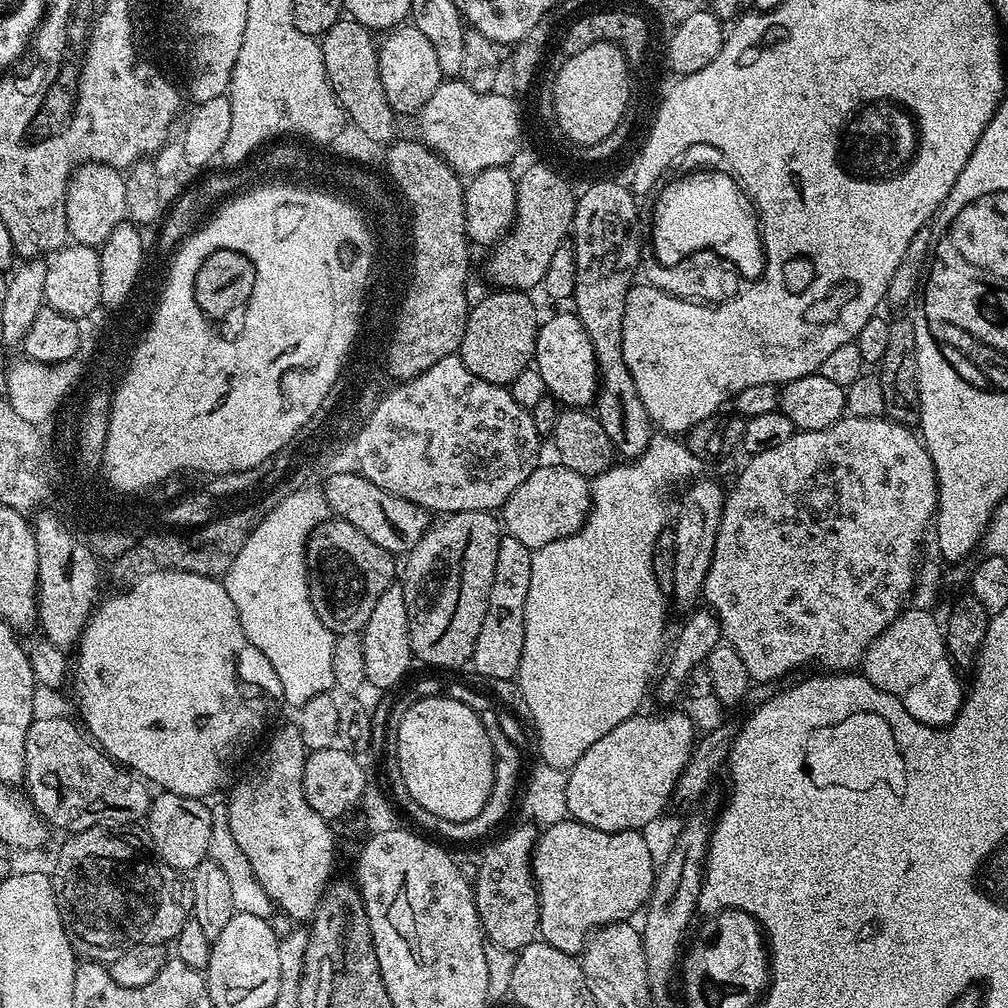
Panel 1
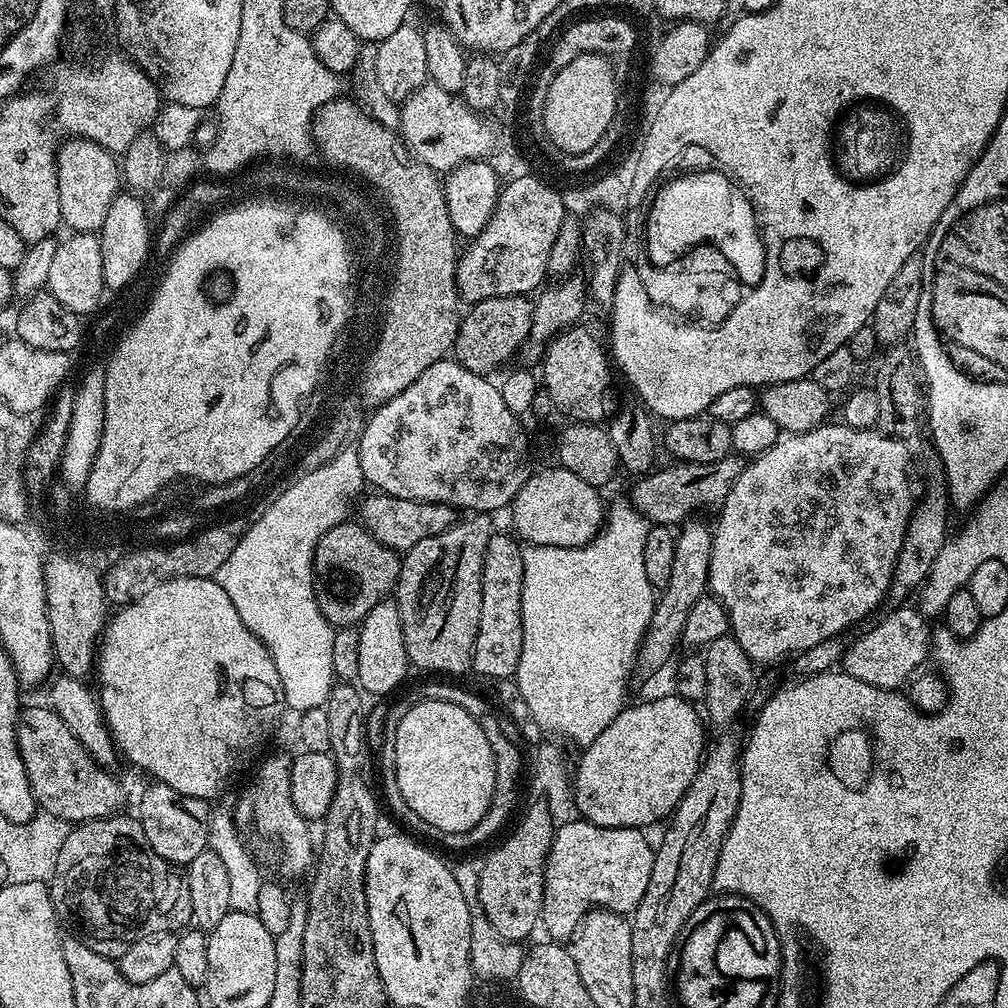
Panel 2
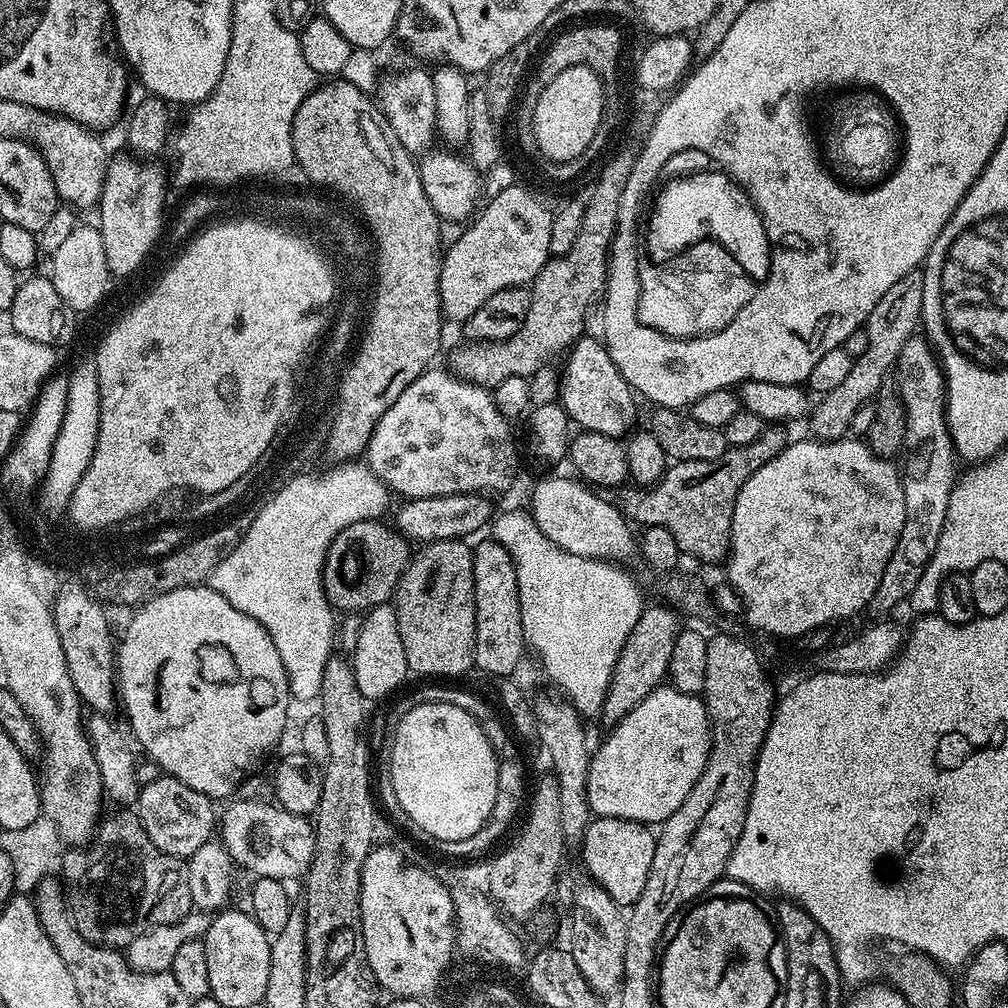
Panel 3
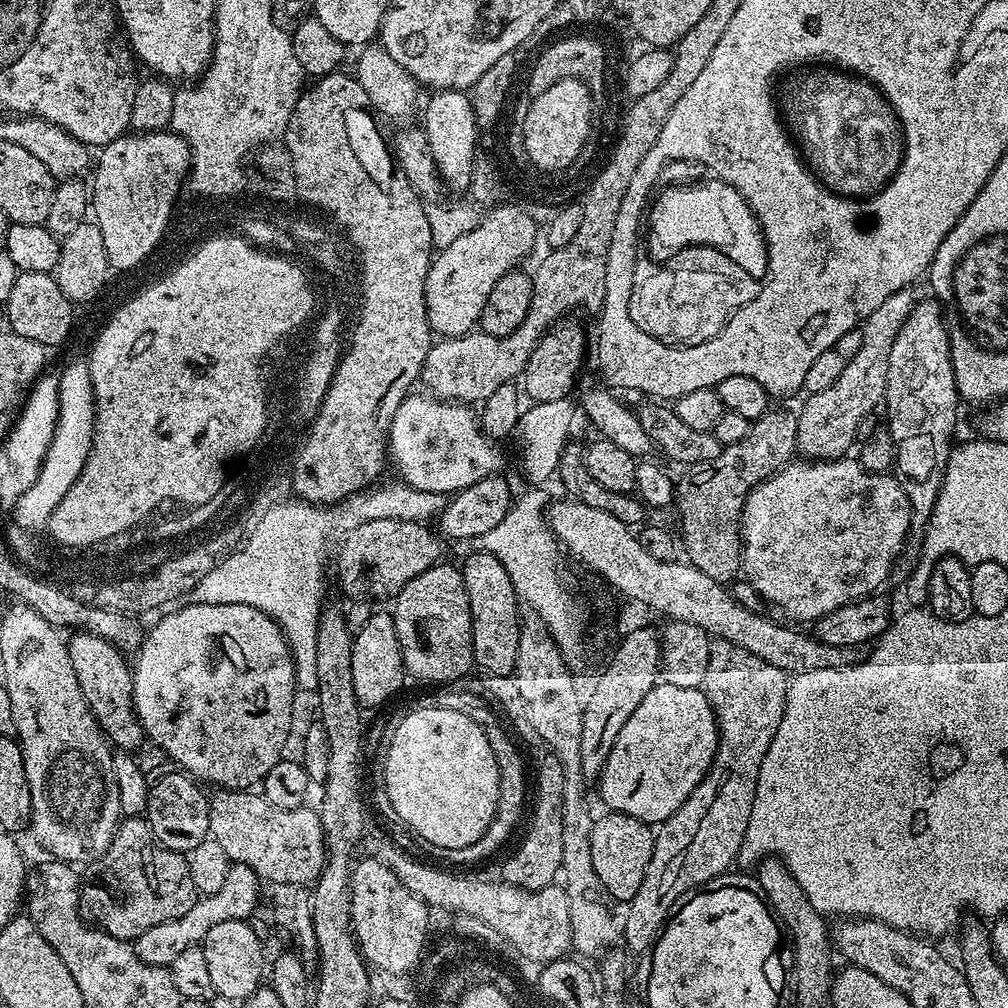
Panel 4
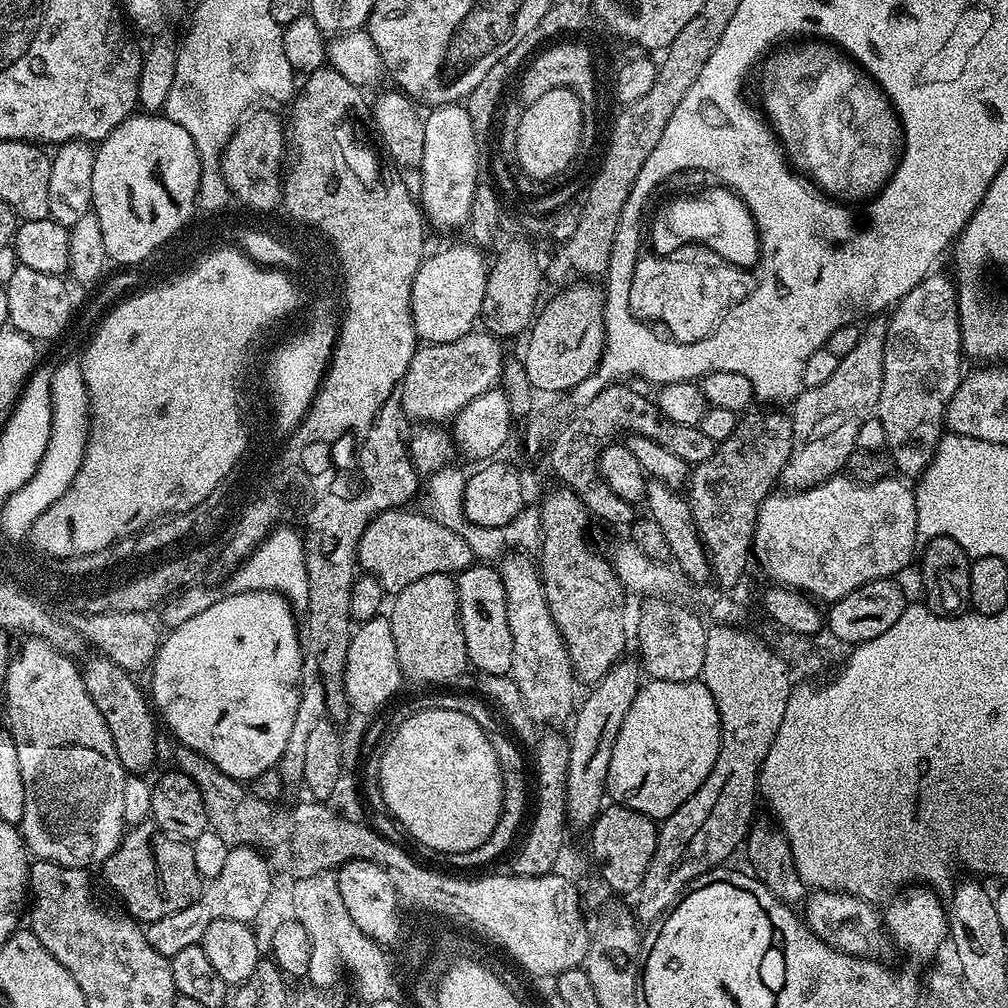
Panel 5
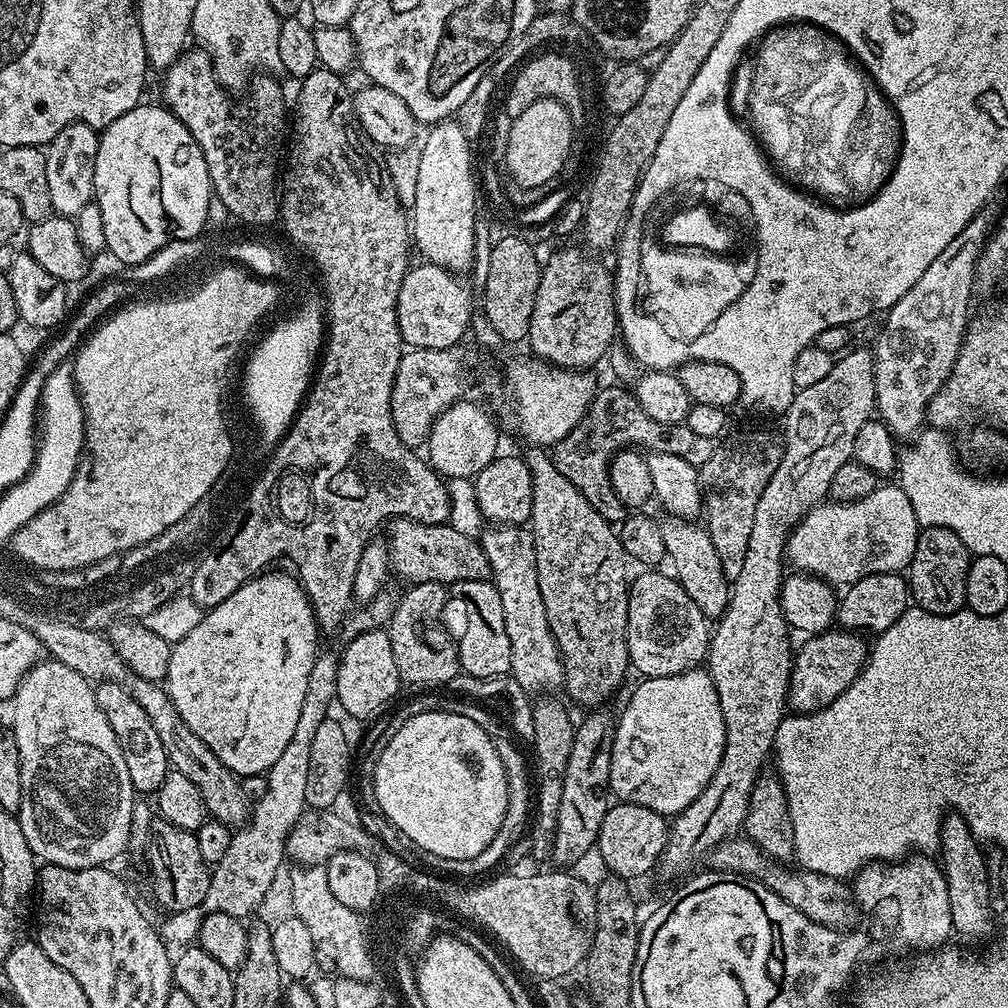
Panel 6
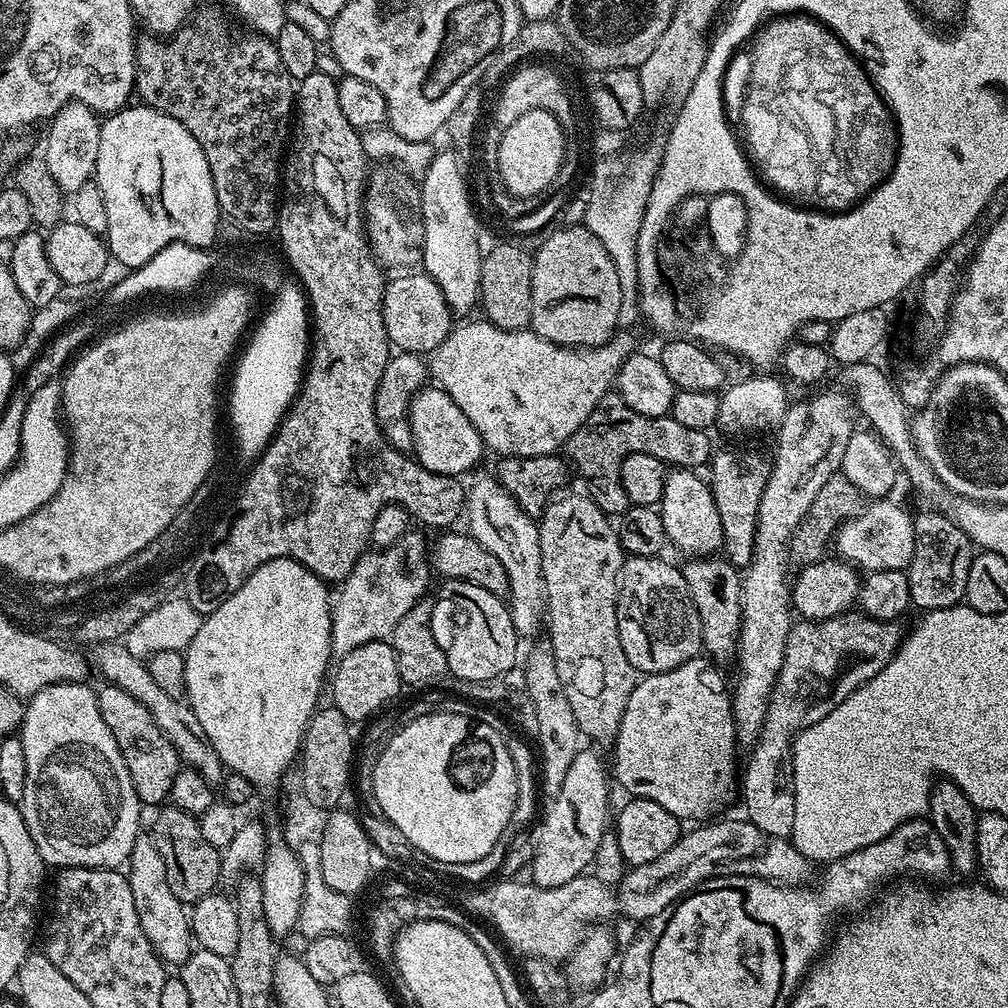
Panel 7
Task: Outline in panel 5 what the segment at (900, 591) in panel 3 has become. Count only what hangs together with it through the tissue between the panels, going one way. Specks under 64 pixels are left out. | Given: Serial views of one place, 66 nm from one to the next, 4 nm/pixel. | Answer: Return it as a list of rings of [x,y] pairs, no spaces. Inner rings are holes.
[[[930,274],[922,282],[918,282],[918,286],[914,286],[914,290],[910,290],[905,296],[900,297],[900,303],[891,309],[892,316],[887,319],[888,329],[886,330],[886,342],[884,343],[884,373],[882,374],[882,394],[880,401],[876,407],[875,415],[882,422],[882,430],[884,431],[884,439],[886,441],[887,451],[892,451],[890,455],[891,463],[894,465],[901,477],[919,478],[923,476],[925,469],[928,468],[929,461],[936,452],[936,447],[941,436],[946,432],[946,417],[948,414],[948,404],[954,398],[954,394],[958,390],[962,379],[962,371],[960,372],[960,360],[962,361],[962,349],[960,346],[960,315],[958,314],[958,302],[956,301],[955,283],[947,275],[936,276]]]

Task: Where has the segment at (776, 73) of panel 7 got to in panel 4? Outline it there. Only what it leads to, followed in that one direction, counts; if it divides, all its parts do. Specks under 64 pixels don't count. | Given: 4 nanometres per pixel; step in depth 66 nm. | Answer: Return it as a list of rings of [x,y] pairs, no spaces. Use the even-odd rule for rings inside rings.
[[[812,66],[792,75],[787,77],[789,80],[784,84],[782,116],[809,169],[829,193],[836,196],[875,196],[885,185],[882,178],[864,182],[864,176],[858,174],[858,164],[854,164],[850,158],[854,154],[852,148],[858,150],[858,136],[886,134],[896,138],[902,131],[896,111],[884,93],[875,84],[832,66]]]

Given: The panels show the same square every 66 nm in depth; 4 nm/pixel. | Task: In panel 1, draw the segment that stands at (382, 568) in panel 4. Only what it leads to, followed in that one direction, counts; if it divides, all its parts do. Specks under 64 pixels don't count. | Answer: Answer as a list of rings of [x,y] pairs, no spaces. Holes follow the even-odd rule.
[[[329,518],[322,521],[312,531],[308,544],[304,548],[310,602],[314,606],[314,614],[318,614],[322,626],[326,626],[326,630],[330,630],[333,636],[338,637],[351,632],[363,633],[378,598],[382,598],[382,594],[397,579],[398,564],[392,560],[395,560],[393,553],[382,550],[382,546],[374,546],[374,542],[370,542],[370,538],[366,538],[366,534],[362,534],[360,530],[350,526],[345,520]]]

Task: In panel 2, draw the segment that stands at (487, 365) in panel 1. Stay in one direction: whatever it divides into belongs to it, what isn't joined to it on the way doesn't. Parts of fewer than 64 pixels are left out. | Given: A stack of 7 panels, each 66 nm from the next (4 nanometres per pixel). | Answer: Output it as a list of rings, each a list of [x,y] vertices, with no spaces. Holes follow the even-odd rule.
[[[528,296],[486,298],[471,305],[456,331],[454,358],[466,370],[491,377],[512,355],[525,347],[532,325],[533,301]]]

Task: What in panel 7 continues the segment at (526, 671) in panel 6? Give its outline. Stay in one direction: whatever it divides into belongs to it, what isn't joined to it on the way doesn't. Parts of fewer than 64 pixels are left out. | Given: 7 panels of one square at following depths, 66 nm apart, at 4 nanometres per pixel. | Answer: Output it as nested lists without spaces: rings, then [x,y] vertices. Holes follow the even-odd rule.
[[[475,471],[469,477],[466,488],[466,521],[468,520],[466,528],[475,540],[482,542],[482,546],[486,550],[490,550],[490,554],[494,554],[494,558],[498,558],[498,562],[502,562],[502,567],[506,570],[508,579],[506,603],[516,627],[517,637],[524,638],[524,636],[532,635],[535,637],[537,635],[535,632],[539,628],[541,631],[542,621],[546,616],[544,579],[542,578],[542,546],[538,542],[540,525],[533,517],[528,516],[520,509],[518,502],[500,485],[499,480],[491,471],[480,471]]]

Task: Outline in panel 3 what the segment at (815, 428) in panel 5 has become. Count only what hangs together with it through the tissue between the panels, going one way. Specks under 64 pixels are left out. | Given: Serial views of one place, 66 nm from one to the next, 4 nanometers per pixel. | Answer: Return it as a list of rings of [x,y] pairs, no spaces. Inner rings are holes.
[[[917,270],[898,278],[894,286],[885,288],[881,296],[877,296],[874,310],[868,312],[868,319],[862,326],[866,330],[866,354],[852,361],[850,375],[834,390],[823,393],[819,397],[820,405],[813,407],[810,412],[812,420],[811,435],[817,440],[838,440],[849,435],[850,418],[858,414],[863,404],[875,401],[881,384],[885,383],[884,376],[896,367],[896,359],[900,356],[902,346],[917,335],[921,327],[922,314],[922,282],[923,271]]]

